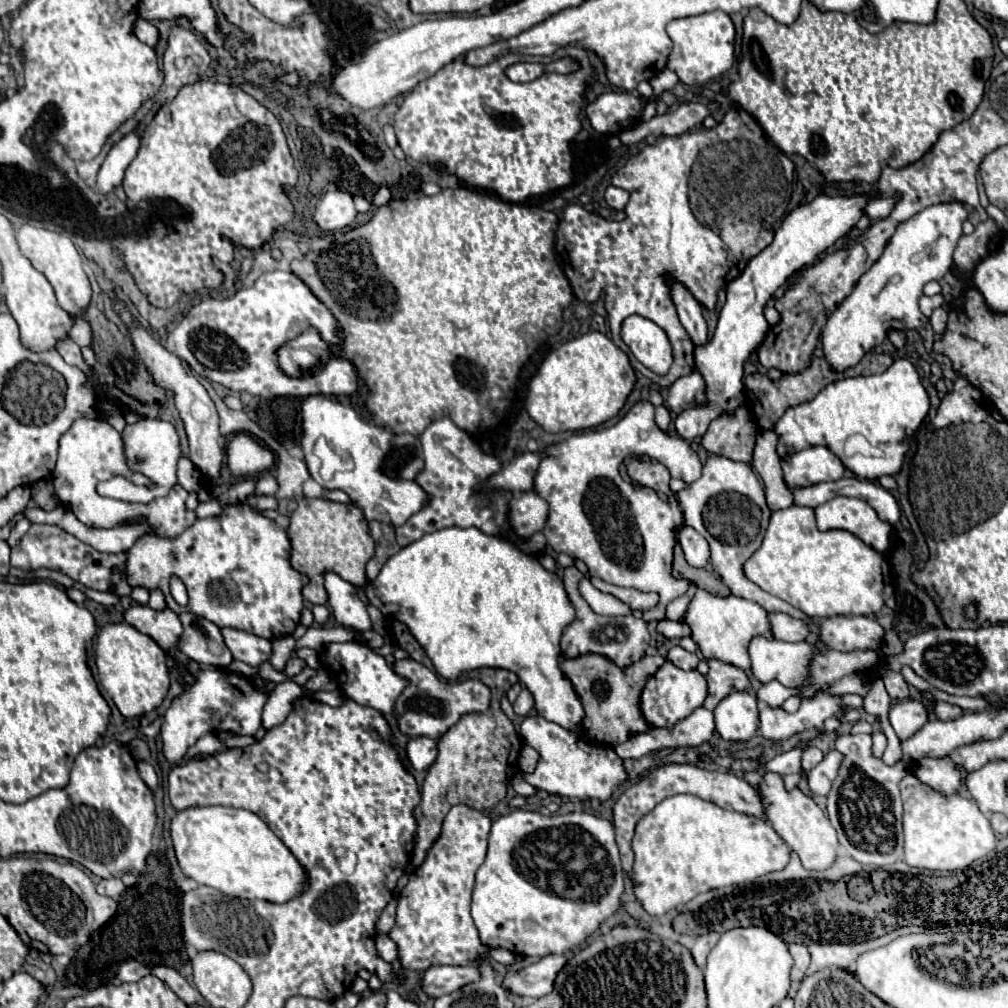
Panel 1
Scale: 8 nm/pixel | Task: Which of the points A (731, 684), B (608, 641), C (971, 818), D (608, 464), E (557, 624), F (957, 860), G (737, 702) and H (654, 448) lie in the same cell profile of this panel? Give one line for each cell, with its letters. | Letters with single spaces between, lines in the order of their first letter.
A
B
C F
D H
E
G

